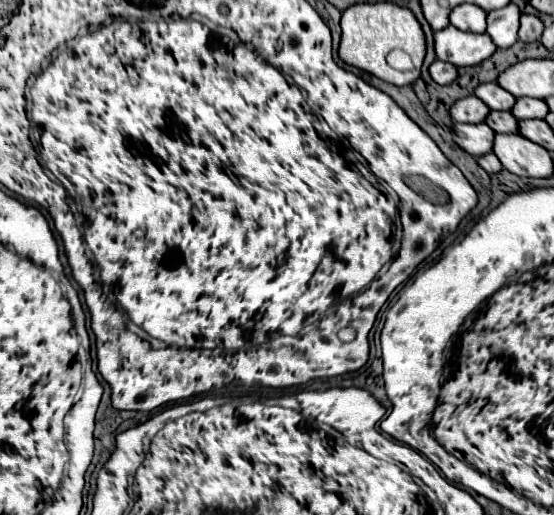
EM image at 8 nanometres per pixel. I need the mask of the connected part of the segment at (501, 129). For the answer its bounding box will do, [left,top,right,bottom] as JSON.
[486,111,518,133]

